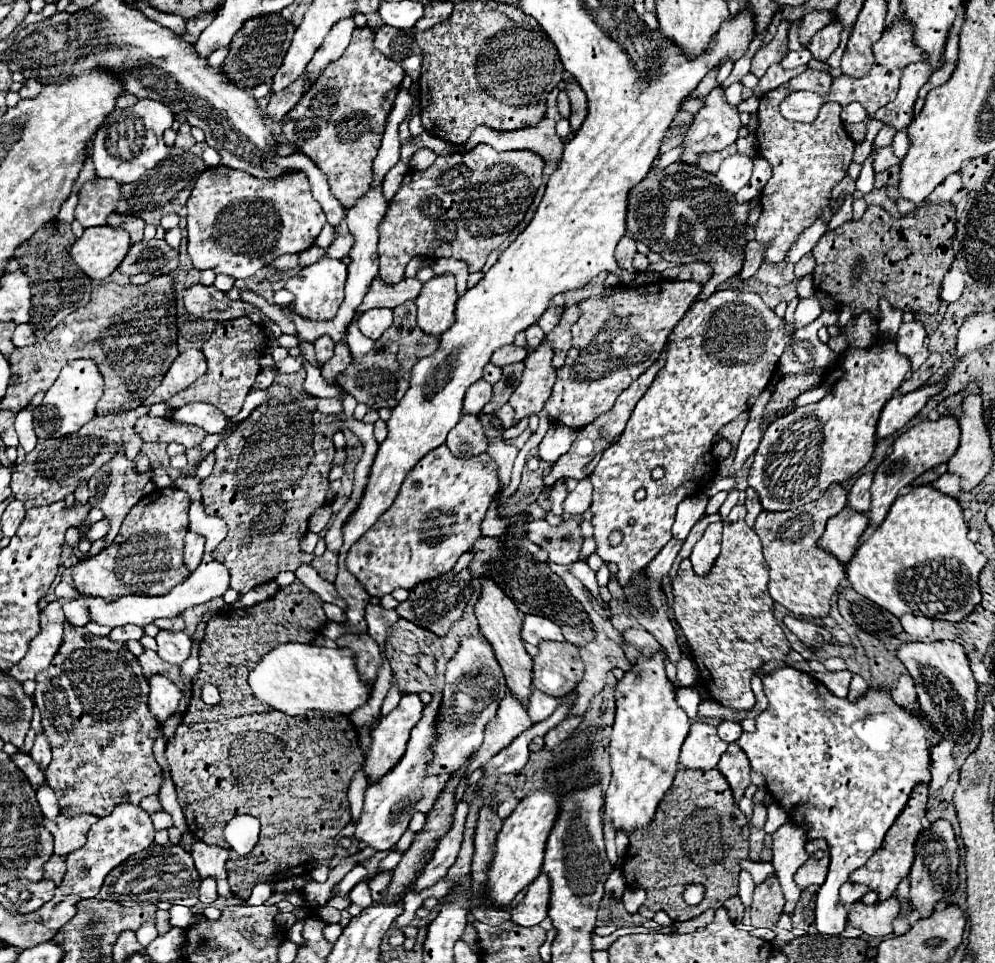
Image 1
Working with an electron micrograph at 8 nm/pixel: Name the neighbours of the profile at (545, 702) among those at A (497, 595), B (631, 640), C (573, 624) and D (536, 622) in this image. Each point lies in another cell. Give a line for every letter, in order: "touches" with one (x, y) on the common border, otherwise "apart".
A: touches (529, 697)
B: apart
C: apart
D: apart

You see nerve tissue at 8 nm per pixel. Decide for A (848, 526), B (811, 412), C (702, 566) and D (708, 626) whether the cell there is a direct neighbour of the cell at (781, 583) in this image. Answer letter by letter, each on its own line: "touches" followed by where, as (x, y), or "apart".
A: touches (824, 532)
B: touches (803, 505)
C: apart
D: touches (766, 563)

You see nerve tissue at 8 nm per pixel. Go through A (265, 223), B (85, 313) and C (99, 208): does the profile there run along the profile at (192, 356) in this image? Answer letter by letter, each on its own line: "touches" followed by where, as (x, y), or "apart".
A: apart
B: touches (162, 379)
C: apart

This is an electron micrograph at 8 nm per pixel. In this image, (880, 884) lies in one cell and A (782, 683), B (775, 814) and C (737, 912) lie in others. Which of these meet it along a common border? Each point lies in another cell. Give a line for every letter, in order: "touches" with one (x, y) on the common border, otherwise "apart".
A: touches (888, 828)
B: apart
C: apart

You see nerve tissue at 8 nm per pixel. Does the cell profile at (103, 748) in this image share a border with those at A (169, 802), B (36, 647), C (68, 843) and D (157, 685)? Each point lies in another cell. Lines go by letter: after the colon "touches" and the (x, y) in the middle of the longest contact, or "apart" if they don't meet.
A: touches (162, 782)
B: touches (55, 653)
C: touches (79, 813)
D: touches (147, 705)

